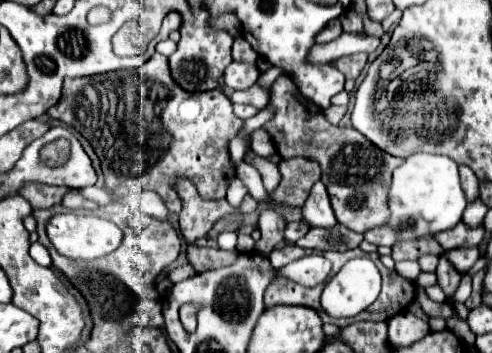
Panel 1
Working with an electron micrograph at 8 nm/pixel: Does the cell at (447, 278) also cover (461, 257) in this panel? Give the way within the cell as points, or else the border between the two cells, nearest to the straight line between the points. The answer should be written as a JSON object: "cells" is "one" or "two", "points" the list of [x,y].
{"cells":"two","points":[[443,255],[448,259],[448,262],[450,262],[450,264],[452,264],[452,266],[457,270],[457,273],[460,273],[462,275]]}

